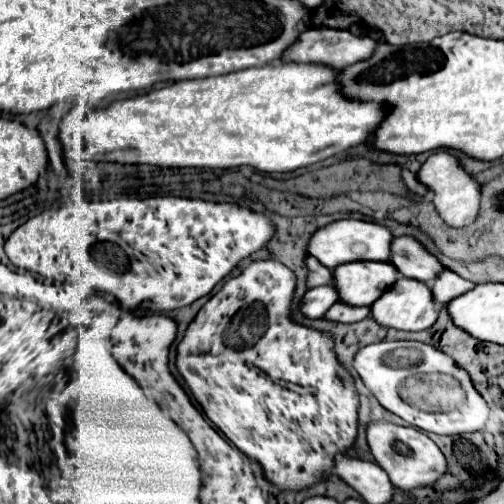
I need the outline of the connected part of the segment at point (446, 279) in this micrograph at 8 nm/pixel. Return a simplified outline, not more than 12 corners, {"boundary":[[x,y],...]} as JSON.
{"boundary":[[443,270],[431,286],[439,306],[461,296],[471,282],[451,270]]}

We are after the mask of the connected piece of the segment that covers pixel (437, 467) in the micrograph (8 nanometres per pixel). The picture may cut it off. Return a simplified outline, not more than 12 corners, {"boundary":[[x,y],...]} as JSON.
{"boundary":[[371,422],[375,462],[401,490],[447,474],[439,446],[413,426]]}

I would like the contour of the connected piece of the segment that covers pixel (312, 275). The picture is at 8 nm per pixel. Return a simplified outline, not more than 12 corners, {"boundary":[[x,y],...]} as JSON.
{"boundary":[[307,256],[307,288],[331,284],[331,270]]}

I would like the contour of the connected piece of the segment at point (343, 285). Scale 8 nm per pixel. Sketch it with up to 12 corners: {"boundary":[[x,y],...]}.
{"boundary":[[389,262],[333,270],[341,302],[369,306],[395,284]]}

